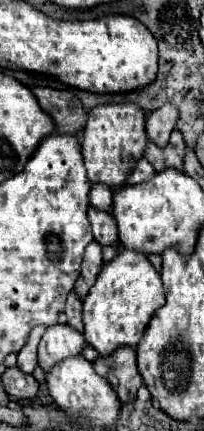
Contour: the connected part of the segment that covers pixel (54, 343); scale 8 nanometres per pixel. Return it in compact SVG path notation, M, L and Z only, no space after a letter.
M70 324L48 326L38 346L38 362L44 372L48 372L58 360L80 354L84 344L84 336L78 330L70 328Z

